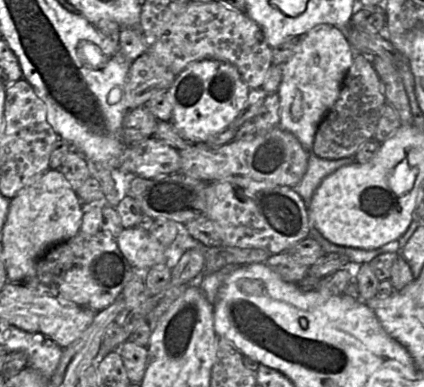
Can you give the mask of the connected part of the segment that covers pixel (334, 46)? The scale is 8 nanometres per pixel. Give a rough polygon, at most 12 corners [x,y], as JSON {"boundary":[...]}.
{"boundary":[[321,24],[282,66],[279,126],[312,152],[356,53]]}

